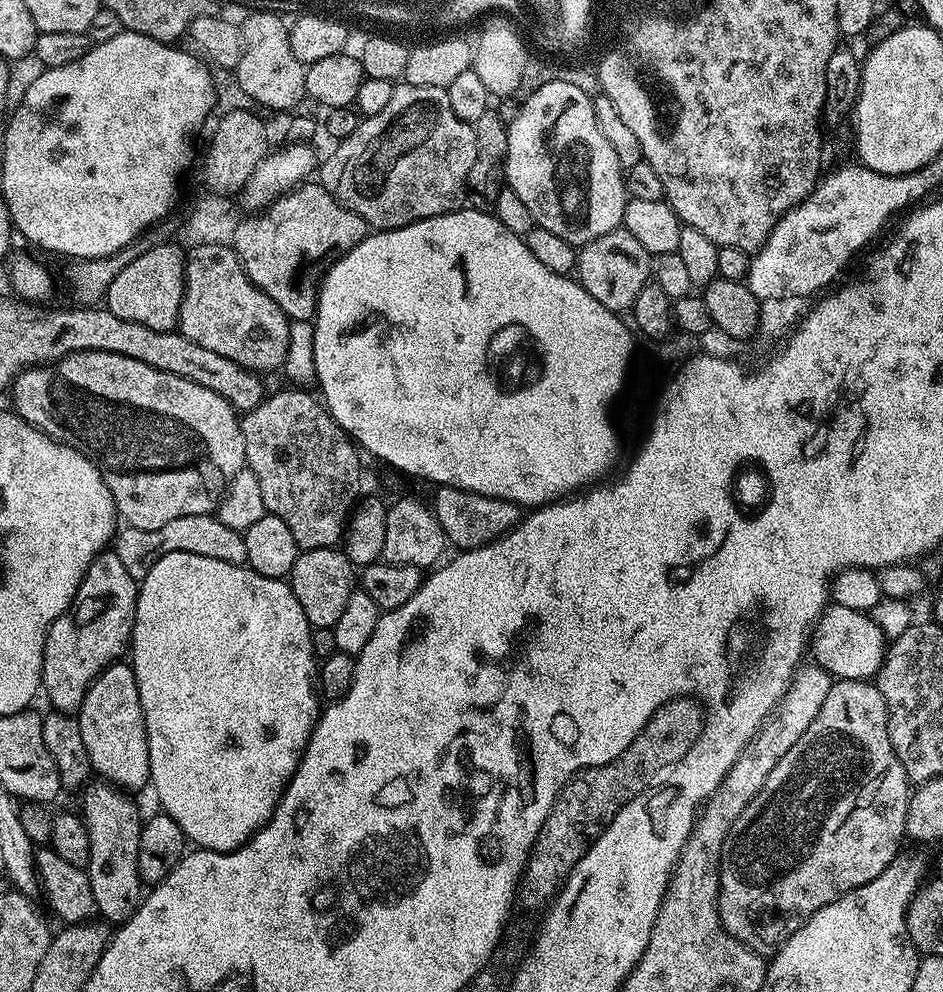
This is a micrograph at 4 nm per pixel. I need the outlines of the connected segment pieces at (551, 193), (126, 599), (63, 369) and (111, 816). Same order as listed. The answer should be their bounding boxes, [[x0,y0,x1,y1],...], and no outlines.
[[504,82,626,246],[42,550,138,713],[10,352,246,530],[82,782,142,926]]

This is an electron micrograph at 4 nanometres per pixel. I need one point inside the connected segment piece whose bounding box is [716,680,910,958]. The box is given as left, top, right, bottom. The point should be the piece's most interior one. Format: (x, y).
(830, 817)

